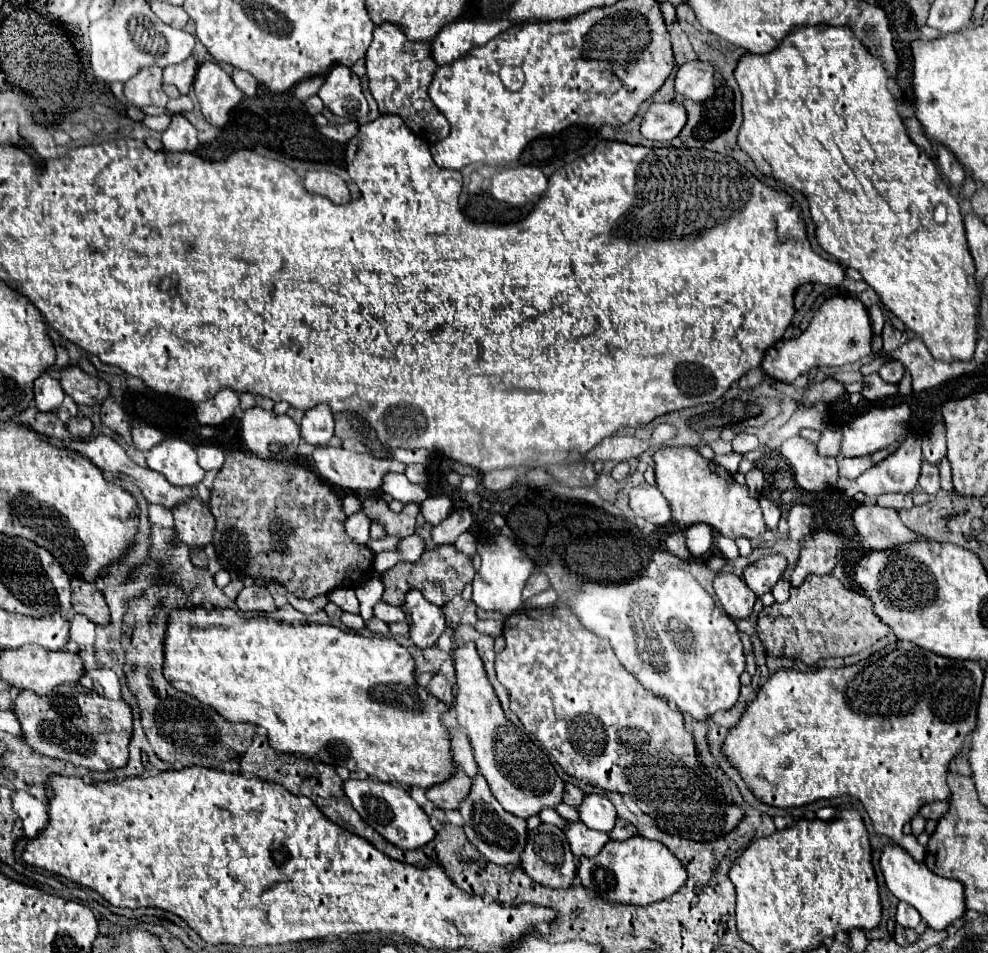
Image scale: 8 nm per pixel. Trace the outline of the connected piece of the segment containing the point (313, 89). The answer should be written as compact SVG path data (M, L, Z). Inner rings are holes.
M319 76L319 78L311 78L311 80L305 80L305 82L299 82L299 84L295 86L295 98L305 100L305 98L309 98L309 96L315 96L315 94L319 92L321 84L323 84L323 76Z

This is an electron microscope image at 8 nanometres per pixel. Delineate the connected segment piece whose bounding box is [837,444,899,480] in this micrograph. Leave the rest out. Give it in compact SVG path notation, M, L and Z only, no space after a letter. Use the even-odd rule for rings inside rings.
M893 444L889 446L887 450L879 450L875 454L869 454L869 456L861 456L861 458L839 458L837 464L839 464L839 476L845 476L845 478L859 478L865 470L869 470L871 466L875 466L877 462L881 462L883 458L887 458L893 450L897 450L899 444Z

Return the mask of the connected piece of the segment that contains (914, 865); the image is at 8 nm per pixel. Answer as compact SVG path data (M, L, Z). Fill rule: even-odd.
M885 846L881 852L879 860L881 872L885 876L887 888L897 896L897 900L903 900L917 908L921 914L923 922L929 928L943 930L951 926L957 918L965 914L965 896L963 896L963 886L957 884L957 880L947 880L941 876L935 876L923 862L917 862L911 858L909 852L905 852L901 846Z

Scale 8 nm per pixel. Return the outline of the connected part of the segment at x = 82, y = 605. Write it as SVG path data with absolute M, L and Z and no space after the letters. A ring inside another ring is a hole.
M73 576L71 578L71 604L75 612L87 616L95 624L109 622L109 610L103 600L103 594L95 588L93 582Z

